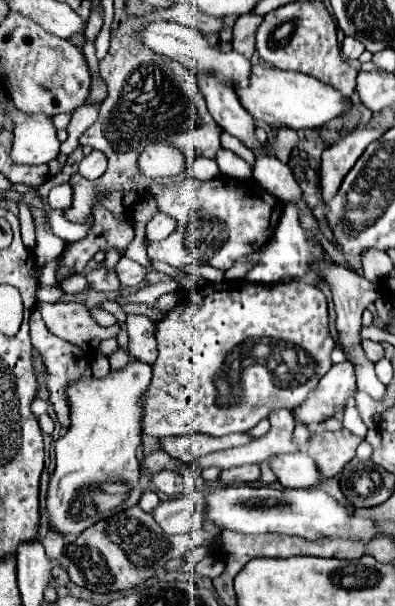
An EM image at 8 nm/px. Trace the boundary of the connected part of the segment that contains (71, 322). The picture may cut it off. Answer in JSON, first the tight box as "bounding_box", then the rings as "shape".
{"bounding_box":[37,302,119,350],"shape":[[[59,302],[59,304],[39,304],[37,310],[41,312],[49,332],[59,336],[61,340],[67,340],[75,346],[81,346],[83,350],[95,350],[101,340],[115,338],[119,334],[119,326],[103,328],[87,310],[85,304],[77,302]]]}

